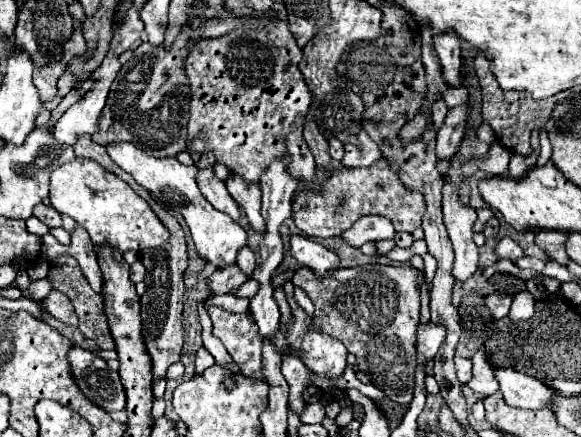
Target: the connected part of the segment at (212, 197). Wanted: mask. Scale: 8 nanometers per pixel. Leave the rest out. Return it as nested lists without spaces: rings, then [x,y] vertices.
[[[210,166],[210,168],[198,168],[196,182],[198,182],[200,192],[208,198],[208,202],[210,202],[216,210],[220,210],[220,212],[228,214],[228,216],[230,216],[230,218],[234,218],[234,220],[238,220],[238,218],[240,218],[240,210],[238,210],[236,202],[234,202],[234,200],[232,200],[232,196],[228,194],[228,190],[226,190],[224,182],[216,178],[216,174],[214,174],[214,168],[212,168],[212,166]]]

